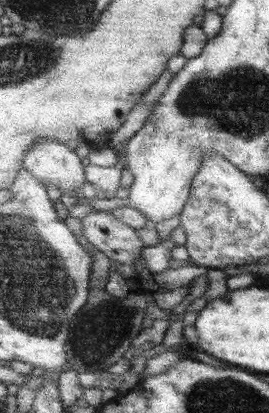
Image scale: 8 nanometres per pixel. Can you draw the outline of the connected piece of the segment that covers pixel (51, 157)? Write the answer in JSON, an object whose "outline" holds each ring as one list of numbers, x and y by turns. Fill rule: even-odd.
{"outline":[[44,138,34,144,24,166,47,188,56,186,61,192,72,192,77,198,82,196,81,188,88,182,88,172,81,156,54,138]]}

